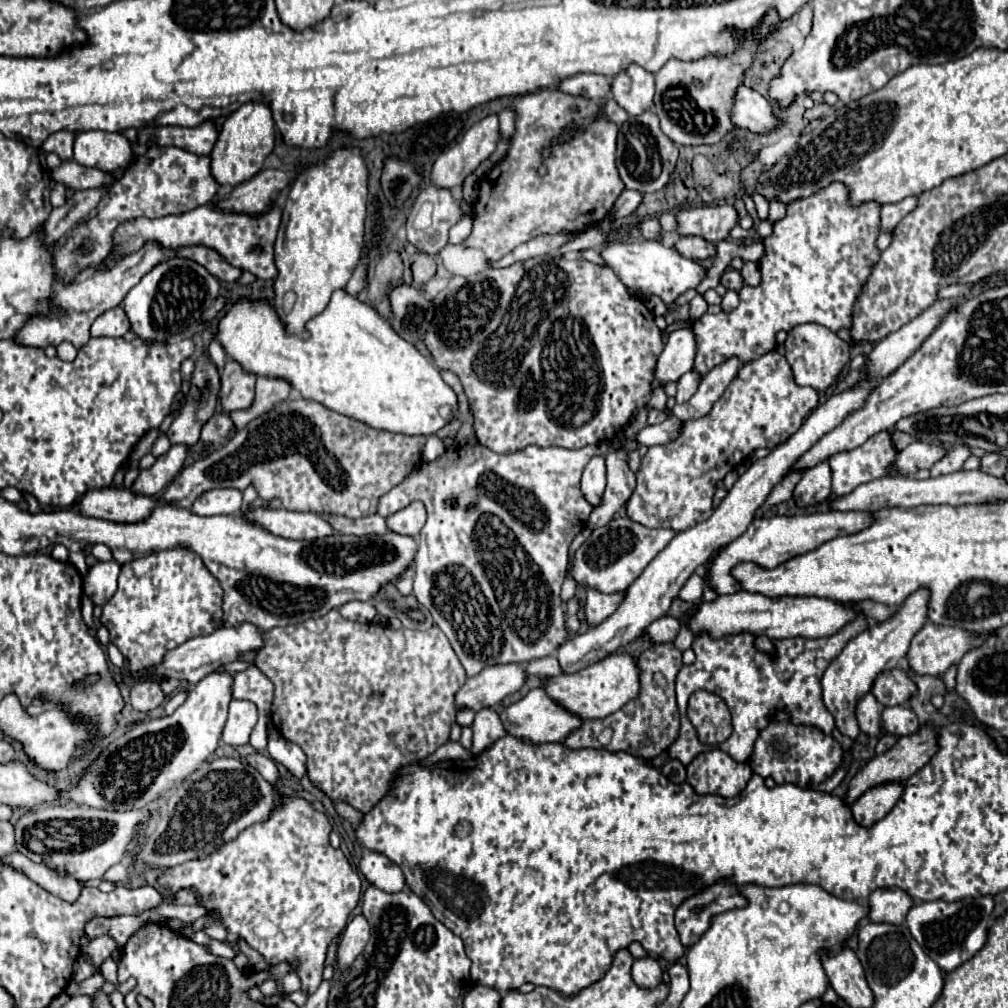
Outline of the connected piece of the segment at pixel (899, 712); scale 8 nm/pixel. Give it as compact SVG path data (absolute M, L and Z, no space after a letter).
M884 707L882 709L882 727L892 735L910 735L912 731L918 731L920 723L916 713L910 707Z

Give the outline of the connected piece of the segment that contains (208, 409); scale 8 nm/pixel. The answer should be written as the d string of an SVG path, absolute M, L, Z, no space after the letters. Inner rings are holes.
M204 355L196 359L196 369L192 373L190 393L174 423L168 429L170 443L196 445L200 439L202 425L216 413L220 391L220 375L216 365Z

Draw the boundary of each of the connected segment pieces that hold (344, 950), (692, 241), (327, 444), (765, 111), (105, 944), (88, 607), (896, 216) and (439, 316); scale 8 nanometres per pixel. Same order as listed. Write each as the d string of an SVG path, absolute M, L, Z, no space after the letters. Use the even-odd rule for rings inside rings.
M356 915L344 929L342 933L342 939L338 943L338 967L340 969L348 969L354 959L362 953L364 945L368 943L370 939L370 925L366 921L364 915Z
M686 235L676 243L676 251L688 259L694 261L704 261L704 259L714 259L716 257L716 245L706 241L704 237L692 237Z
M292 397L238 429L208 457L184 467L158 501L190 509L204 491L218 487L244 491L248 485L254 485L260 499L280 499L288 511L364 517L376 513L378 499L400 485L420 463L426 439L426 435L372 429L316 401ZM362 499L370 503L366 511L360 509Z
M746 85L738 87L736 91L732 121L734 125L756 135L772 133L774 129L780 129L784 125L784 121L774 113L772 101Z
M82 937L82 949L90 955L92 963L102 963L106 957L110 957L110 953L116 949L116 941L112 937L100 937L94 941L88 941L86 937Z
M84 595L82 597L82 617L84 617L84 621L86 621L86 625L89 628L96 630L93 619L93 609L94 603L90 601L90 597L88 595Z
M906 197L898 203L888 203L888 205L882 205L882 229L894 229L902 217L906 217L918 203L918 197Z
M544 255L544 257L528 259L524 263L514 263L504 269L490 267L472 277L452 277L448 287L440 291L432 299L432 303L434 303L434 319L426 329L424 345L430 353L432 363L438 369L452 371L458 375L464 387L464 393L468 397L472 415L474 415L476 437L480 445L492 449L494 453L516 453L528 445L538 445L538 447L554 445L554 447L564 447L564 449L582 449L586 445L610 441L632 419L634 411L642 409L644 403L650 401L654 367L656 367L660 351L664 349L664 343L660 339L660 331L654 323L652 311L638 297L630 295L628 289L620 283L620 279L616 279L614 271L608 267L588 263L588 261L568 261L562 257L558 257L558 263L556 263L554 257Z

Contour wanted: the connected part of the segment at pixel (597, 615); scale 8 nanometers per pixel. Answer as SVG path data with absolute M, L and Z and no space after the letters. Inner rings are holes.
M588 589L588 599L586 599L586 621L590 625L596 625L600 621L604 621L608 615L612 615L612 611L616 611L616 607L620 605L620 599L624 597L624 593L614 593L614 595L604 595L596 589Z

